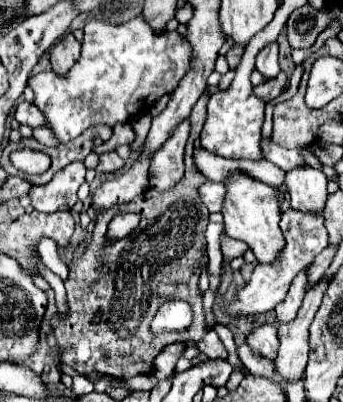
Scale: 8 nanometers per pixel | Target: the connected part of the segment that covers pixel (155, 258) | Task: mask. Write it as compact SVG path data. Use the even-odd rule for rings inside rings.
M205 92L195 104L191 113L191 133L185 149L185 177L169 193L157 193L155 189L143 191L127 205L117 205L95 219L93 241L77 265L69 265L69 279L65 281L67 289L67 313L61 317L55 313L51 317L51 329L61 349L63 365L73 367L77 373L103 373L115 379L129 379L133 375L151 373L153 359L169 343L193 339L199 341L205 335L203 323L193 323L187 331L151 335L151 319L155 309L159 309L159 299L155 297L155 287L159 281L177 281L179 293L177 299L191 303L197 321L205 321L201 307L201 295L197 289L199 267L205 259L205 227L209 223L209 211L197 195L197 187L203 183L203 175L193 161L195 139L199 139L201 127L207 115L207 103L210 94ZM117 211L137 211L141 213L141 225L125 239L107 243L105 233L107 225ZM101 309L101 325L93 327L91 319L95 311Z

